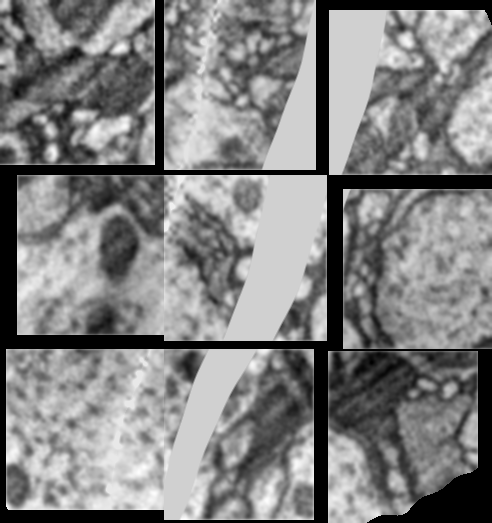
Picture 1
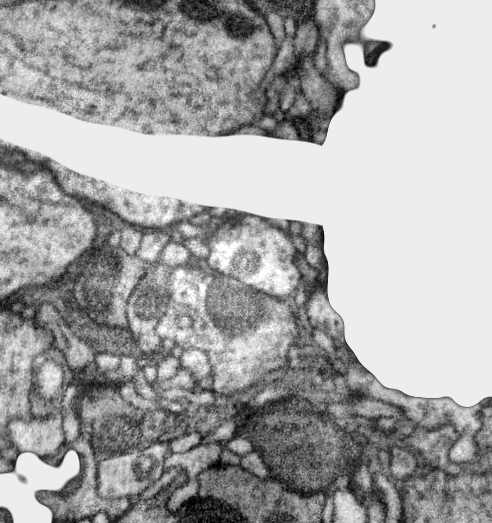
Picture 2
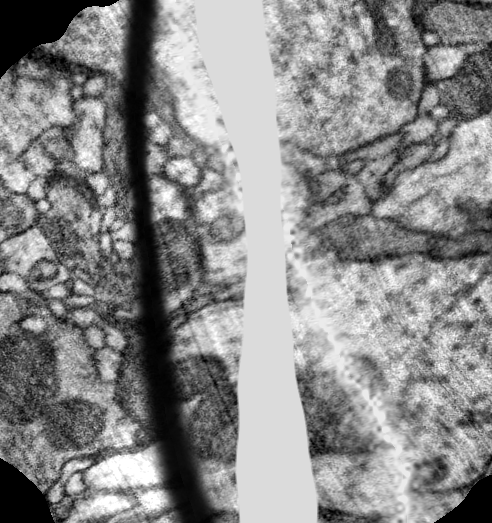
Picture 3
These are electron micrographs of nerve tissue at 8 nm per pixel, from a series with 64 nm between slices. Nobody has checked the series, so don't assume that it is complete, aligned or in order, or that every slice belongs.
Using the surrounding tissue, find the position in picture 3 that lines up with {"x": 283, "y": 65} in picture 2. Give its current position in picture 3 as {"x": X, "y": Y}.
{"x": 396, "y": 135}

